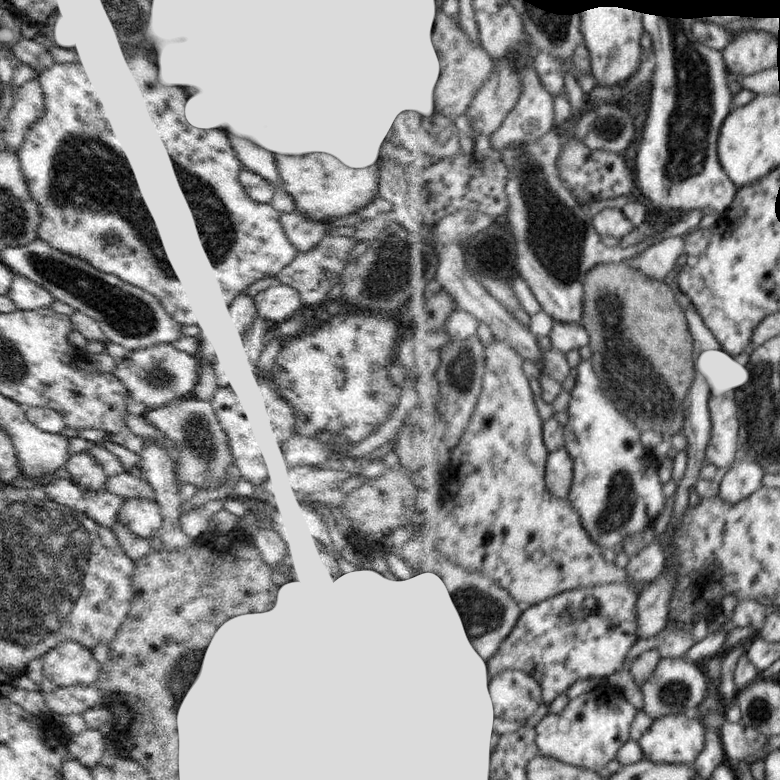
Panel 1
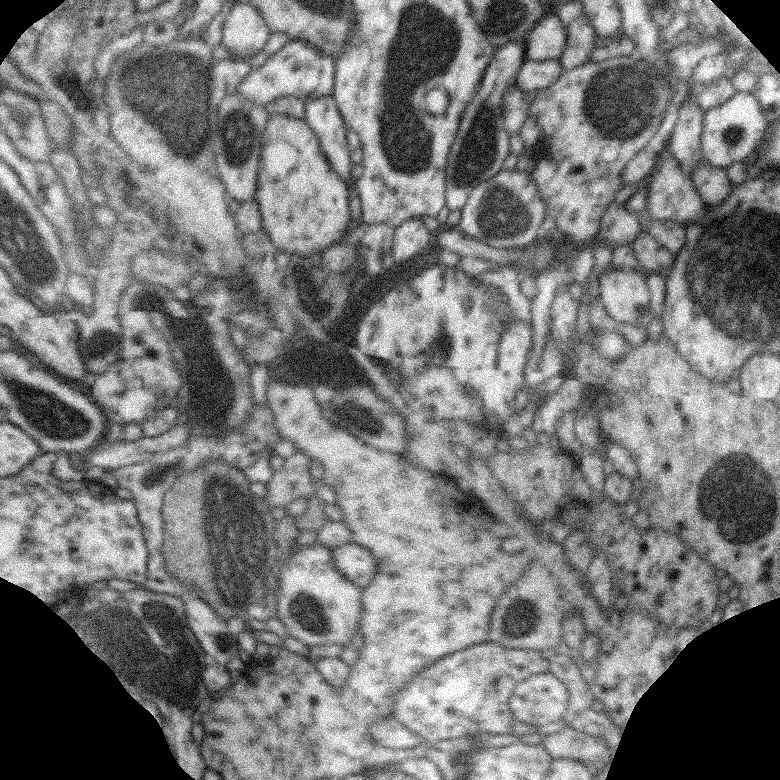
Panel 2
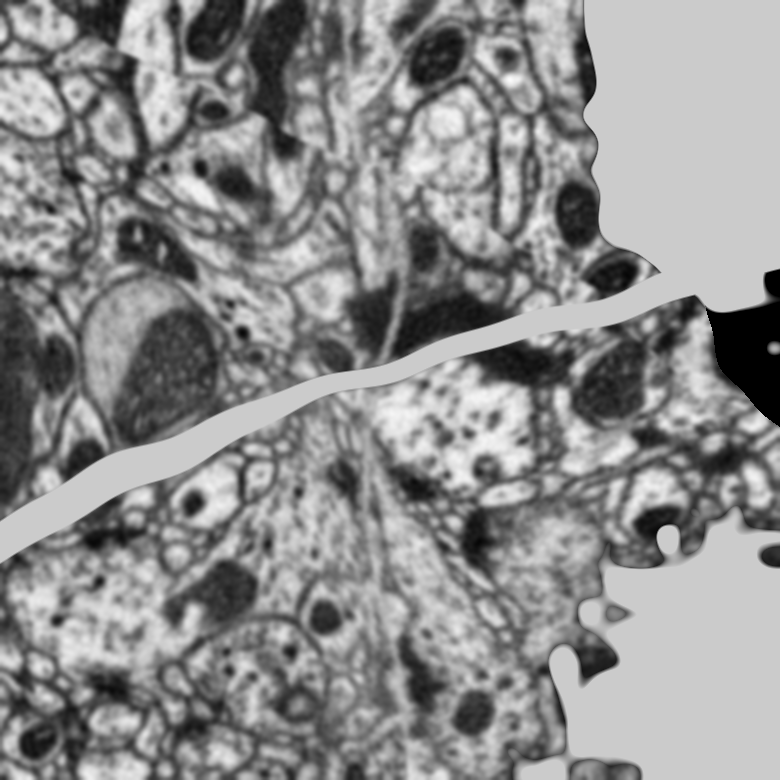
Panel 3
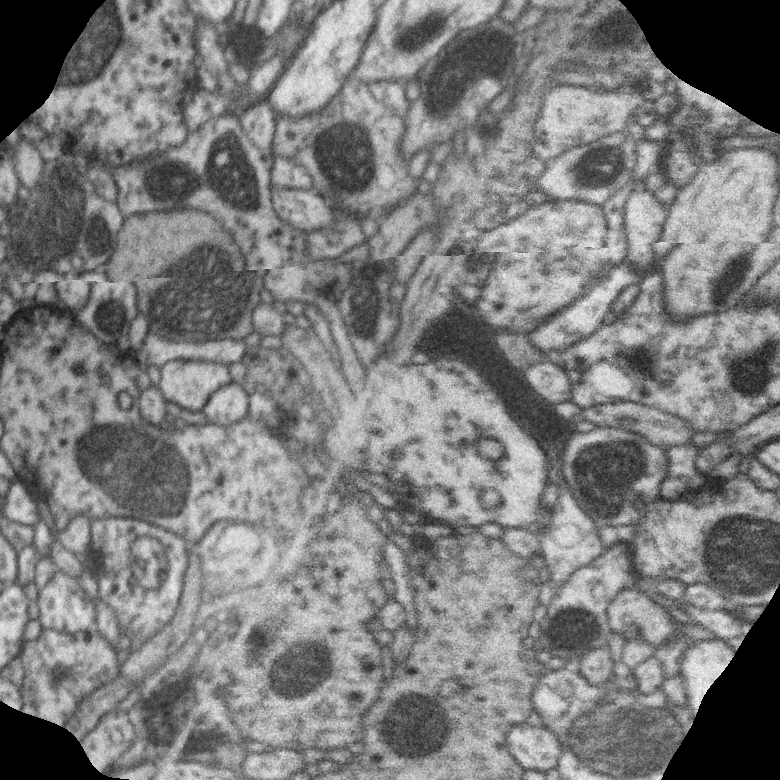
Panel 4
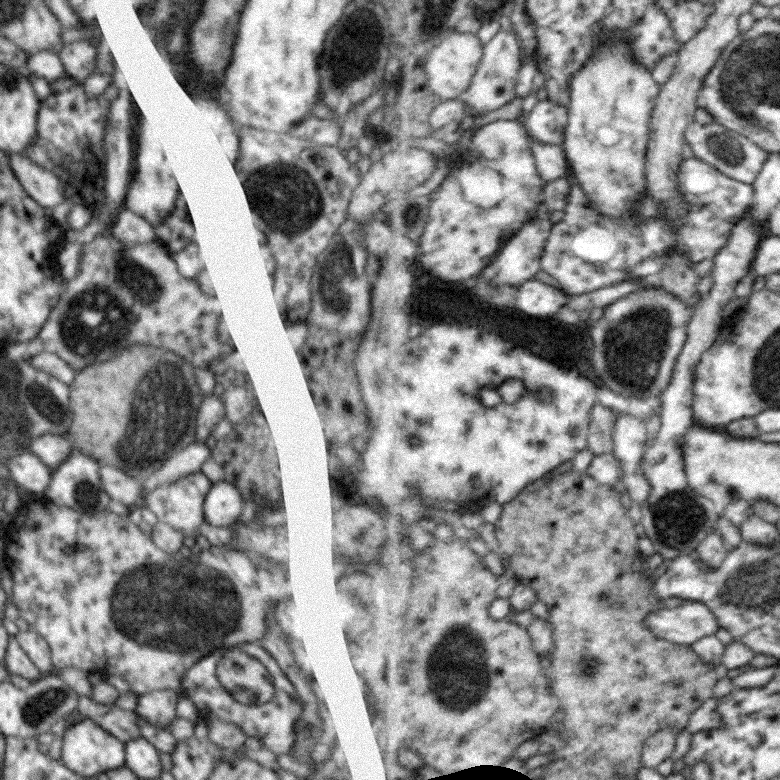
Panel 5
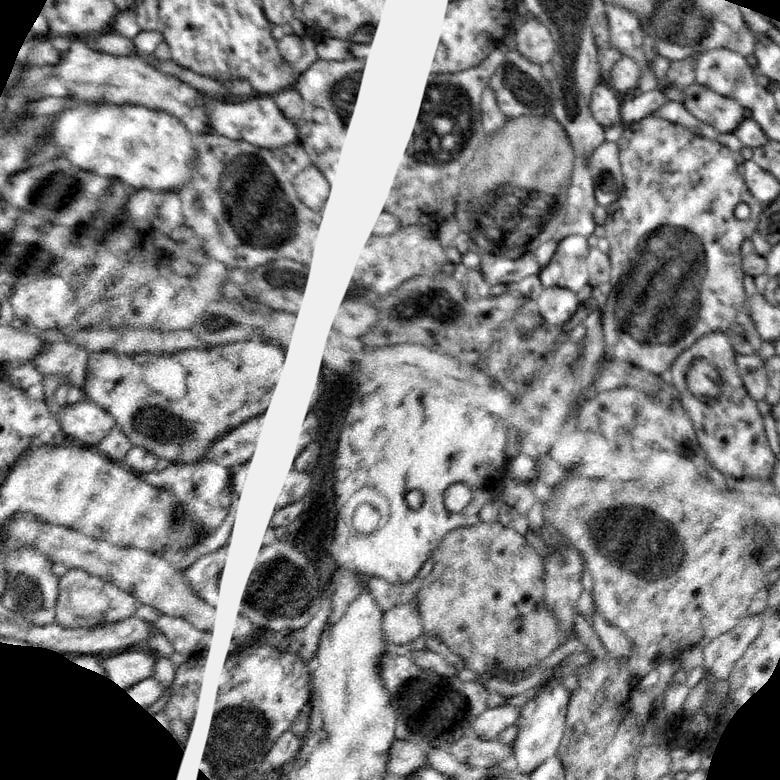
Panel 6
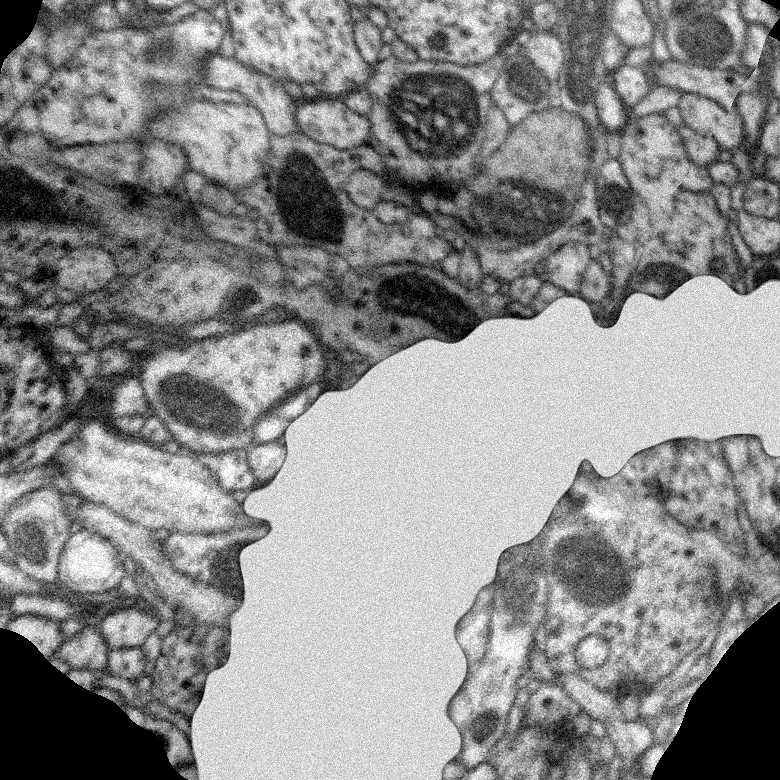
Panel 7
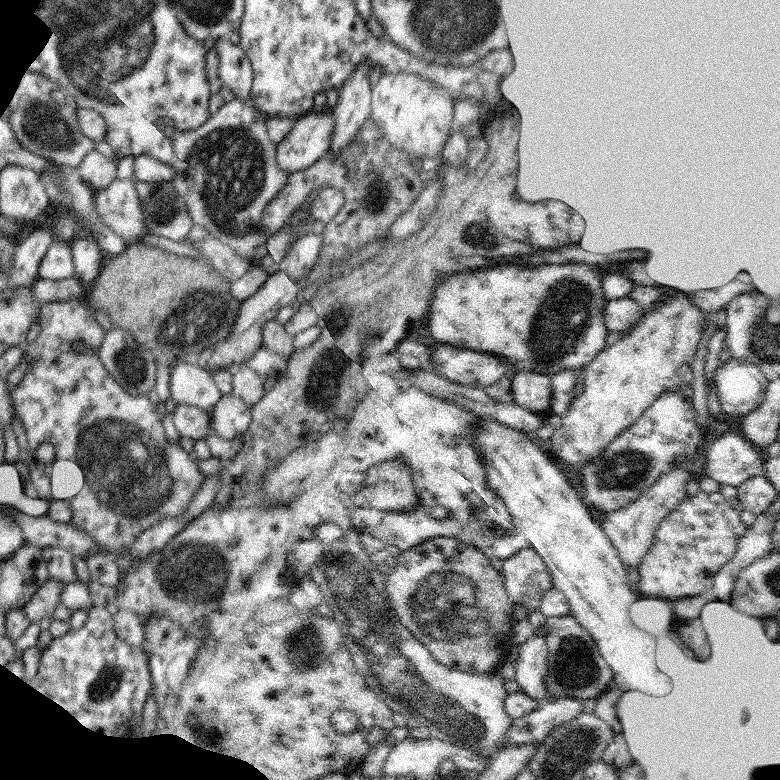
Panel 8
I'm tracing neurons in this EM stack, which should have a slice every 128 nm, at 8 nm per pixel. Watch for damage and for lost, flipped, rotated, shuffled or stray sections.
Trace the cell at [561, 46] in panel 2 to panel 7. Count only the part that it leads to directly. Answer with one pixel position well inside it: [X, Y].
[127, 631]

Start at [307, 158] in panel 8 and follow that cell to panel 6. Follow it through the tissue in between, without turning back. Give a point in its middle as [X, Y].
[259, 122]

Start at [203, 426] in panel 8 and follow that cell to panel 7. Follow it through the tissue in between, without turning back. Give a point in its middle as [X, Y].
[596, 286]

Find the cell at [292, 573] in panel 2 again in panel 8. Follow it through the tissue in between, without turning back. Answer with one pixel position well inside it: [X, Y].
[192, 386]

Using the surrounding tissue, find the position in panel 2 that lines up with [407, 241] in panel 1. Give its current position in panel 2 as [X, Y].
[300, 300]

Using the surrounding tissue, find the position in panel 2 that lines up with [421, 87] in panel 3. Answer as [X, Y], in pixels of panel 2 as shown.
[246, 159]

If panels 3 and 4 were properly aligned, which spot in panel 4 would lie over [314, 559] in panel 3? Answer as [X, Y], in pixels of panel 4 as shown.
[234, 506]

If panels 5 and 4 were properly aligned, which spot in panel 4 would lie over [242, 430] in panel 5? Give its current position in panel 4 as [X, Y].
[283, 359]

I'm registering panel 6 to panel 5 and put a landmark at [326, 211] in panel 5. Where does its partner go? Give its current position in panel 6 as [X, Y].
[255, 240]

